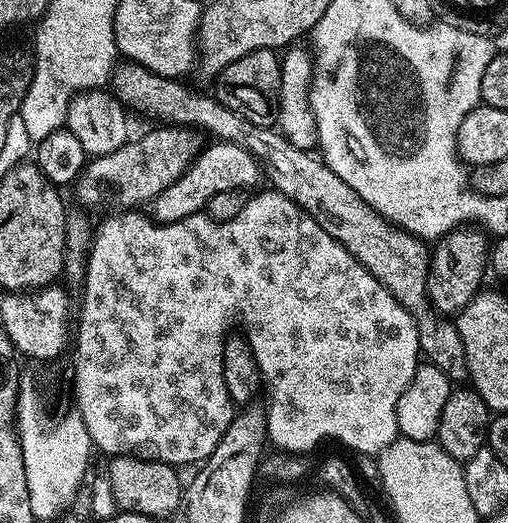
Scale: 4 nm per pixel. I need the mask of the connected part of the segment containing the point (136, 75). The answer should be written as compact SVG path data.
M130 61L124 62L120 66L119 72L114 74L113 87L114 83L114 94L124 106L131 109L141 107L143 112L153 117L159 117L162 122L169 125L187 129L197 127L209 131L212 138L224 143L241 145L247 152L254 155L263 166L265 177L266 179L268 177L272 190L289 197L299 208L309 213L313 217L313 221L317 221L317 225L321 225L321 229L325 229L325 233L329 233L329 237L333 237L338 243L345 245L345 249L349 249L349 253L353 253L353 257L357 261L361 261L361 265L365 265L365 269L369 269L373 273L373 277L377 277L377 281L381 281L381 285L385 285L385 289L389 289L389 293L393 293L393 297L397 297L397 301L401 301L403 308L415 319L422 358L428 363L437 365L437 369L441 369L441 373L445 373L445 377L449 377L452 381L467 379L465 345L461 345L461 333L457 333L454 322L450 318L438 317L434 308L427 302L427 270L431 264L431 257L428 244L424 240L418 239L416 235L408 234L407 231L400 230L399 227L392 226L391 223L376 214L367 203L361 201L361 197L357 197L357 193L353 193L353 189L349 189L349 185L345 185L345 181L341 181L341 177L337 177L337 173L333 173L333 169L329 169L329 165L324 163L322 158L312 152L297 149L283 136L282 132L274 128L253 125L248 119L241 117L227 106L221 105L213 95L199 93L185 86L185 83L180 80L163 78L159 74L145 69L139 63Z

